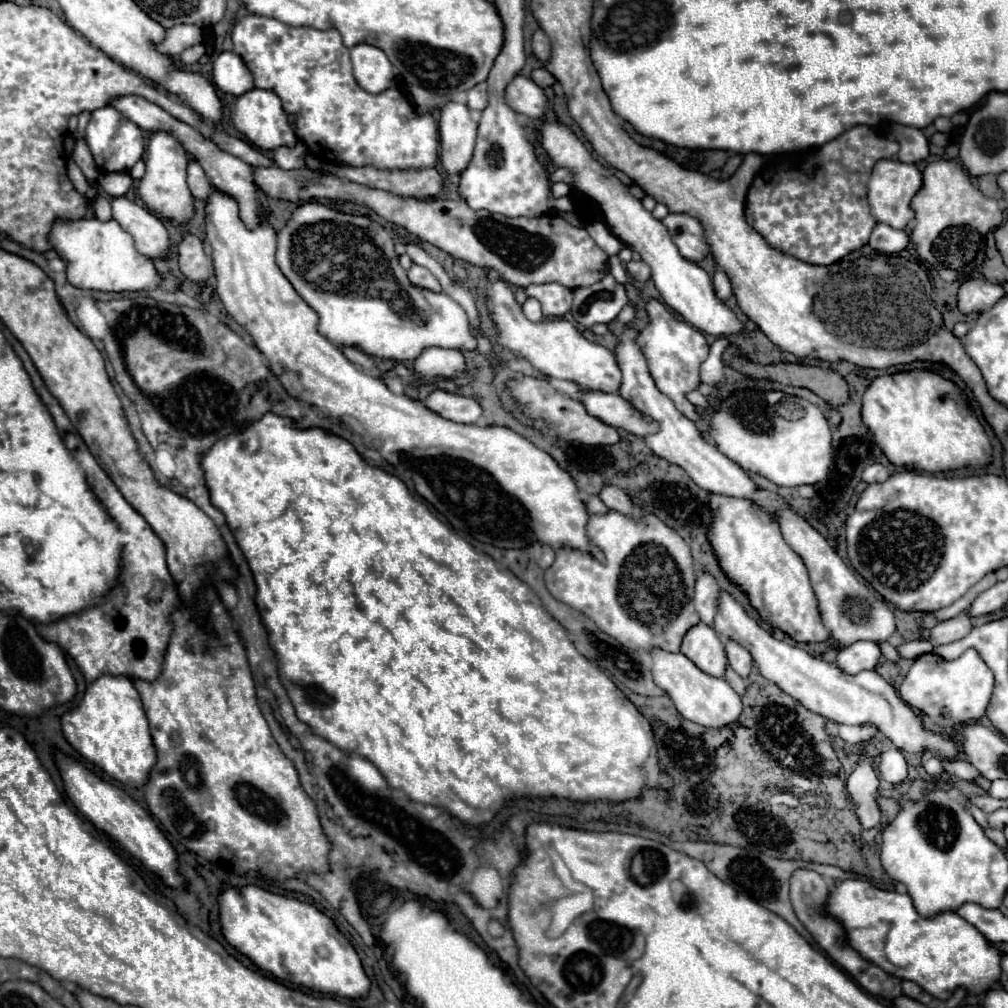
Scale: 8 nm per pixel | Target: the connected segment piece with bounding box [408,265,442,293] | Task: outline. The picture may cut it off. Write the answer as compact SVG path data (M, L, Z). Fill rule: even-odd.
M412 265L412 267L408 269L408 277L410 277L412 285L416 285L416 287L424 287L424 289L430 289L430 291L436 291L436 293L442 291L438 279L436 279L426 267Z

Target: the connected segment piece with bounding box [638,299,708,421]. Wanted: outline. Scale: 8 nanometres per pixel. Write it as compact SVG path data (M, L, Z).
M648 299L646 301L646 313L648 313L650 323L648 323L648 327L644 327L640 331L638 343L640 343L640 347L646 355L650 373L652 373L658 389L664 395L668 395L688 419L696 421L698 413L696 413L694 405L684 397L684 393L690 391L690 389L696 389L698 383L700 383L698 367L708 357L706 337L698 329L694 329L690 323L686 323L682 319L676 319L674 313L664 303L660 303L658 299Z

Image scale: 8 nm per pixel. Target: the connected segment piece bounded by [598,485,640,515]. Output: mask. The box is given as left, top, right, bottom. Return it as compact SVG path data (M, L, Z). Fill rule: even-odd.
M604 485L600 495L602 503L610 509L616 509L616 511L622 511L622 513L628 513L628 515L640 515L638 511L632 509L632 501L628 495L622 493L622 489L618 489L616 485Z

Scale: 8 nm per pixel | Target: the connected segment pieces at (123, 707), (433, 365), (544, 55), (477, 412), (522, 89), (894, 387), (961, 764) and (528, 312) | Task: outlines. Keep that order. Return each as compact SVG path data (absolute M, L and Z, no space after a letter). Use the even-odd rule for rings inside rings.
M102 675L98 681L90 683L82 703L62 717L62 731L78 755L96 765L108 777L138 789L150 779L156 749L150 737L142 699L130 679Z
M430 347L424 349L424 353L412 363L414 371L424 377L460 377L466 371L466 361L460 351L454 349L442 349L442 347Z
M534 31L532 35L532 53L540 59L540 61L548 61L550 57L550 39L546 37L544 31Z
M432 391L426 397L424 405L432 413L456 423L476 423L478 417L482 415L482 407L474 399L464 395L454 395L448 391Z
M516 75L508 83L504 95L506 95L506 103L516 113L528 115L532 119L540 119L542 113L548 109L548 99L544 91L532 79L522 77L522 75Z
M912 369L900 373L886 373L876 377L862 395L862 423L872 433L878 447L884 451L888 461L898 467L908 467L926 473L950 471L960 467L982 467L990 461L992 445L980 421L970 413L966 403L958 399L958 385L944 379L940 373L930 369Z
M944 761L944 769L948 775L964 781L974 781L976 777L980 777L980 773L968 761Z
M528 297L524 303L524 315L530 321L540 321L542 319L542 309L540 309L540 301L534 297Z

